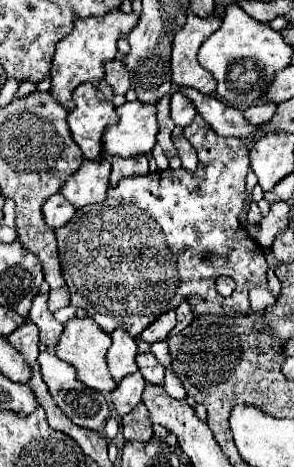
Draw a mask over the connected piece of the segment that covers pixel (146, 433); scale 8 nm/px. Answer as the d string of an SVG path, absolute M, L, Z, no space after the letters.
M139 403L131 413L123 415L121 423L123 423L123 435L127 441L147 443L153 437L149 413L147 413L147 407L143 403Z

